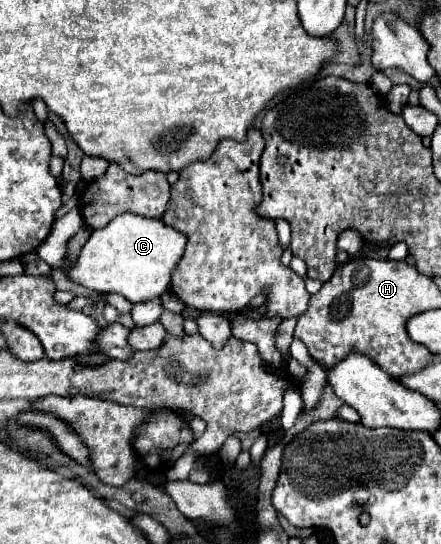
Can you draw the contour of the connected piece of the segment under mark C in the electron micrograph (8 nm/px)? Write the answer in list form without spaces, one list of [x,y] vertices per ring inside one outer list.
[[[78,208],[70,210],[62,218],[58,218],[52,226],[48,240],[36,250],[38,256],[50,264],[54,270],[62,270],[72,282],[100,292],[100,294],[122,294],[130,302],[144,302],[150,298],[158,298],[168,290],[172,270],[184,254],[186,236],[168,228],[162,220],[144,218],[138,214],[118,214],[108,222],[108,226],[92,232],[88,242],[80,248],[80,254],[70,260],[68,242],[74,236],[74,214]]]

